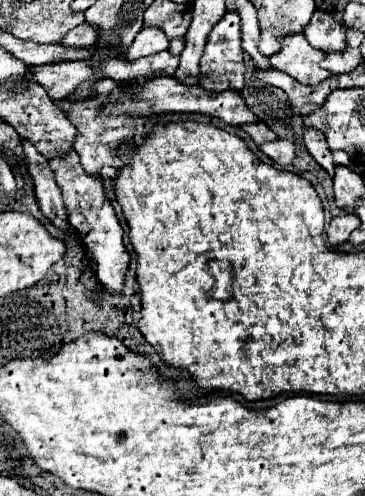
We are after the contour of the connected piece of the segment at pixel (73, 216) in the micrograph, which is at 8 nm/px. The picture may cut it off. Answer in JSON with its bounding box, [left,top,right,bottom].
[49,149,129,291]

